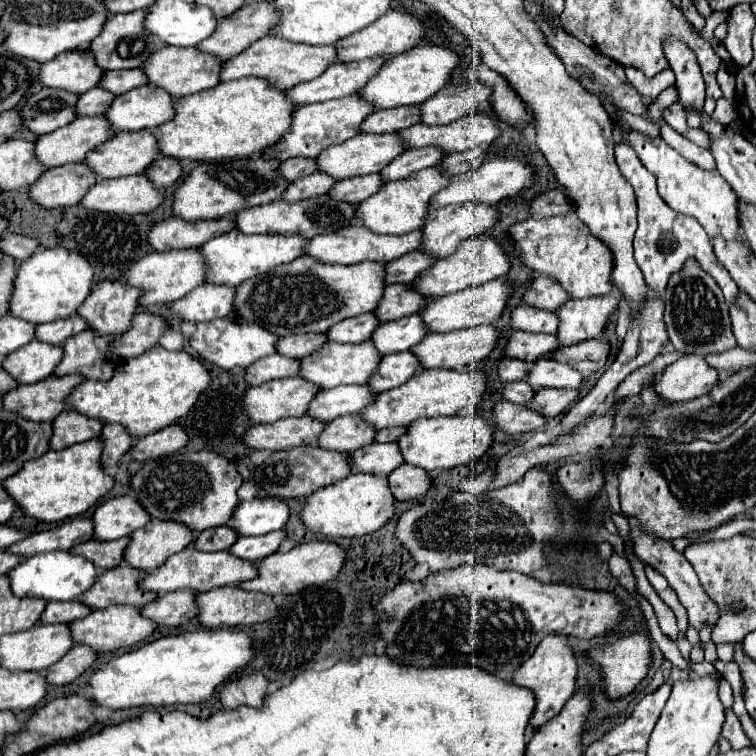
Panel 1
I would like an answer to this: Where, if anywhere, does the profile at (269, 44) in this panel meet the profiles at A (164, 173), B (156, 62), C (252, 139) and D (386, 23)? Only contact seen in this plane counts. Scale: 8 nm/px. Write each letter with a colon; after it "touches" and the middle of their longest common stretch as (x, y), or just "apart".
A: apart
B: touches (221, 71)
C: touches (256, 76)
D: touches (336, 52)

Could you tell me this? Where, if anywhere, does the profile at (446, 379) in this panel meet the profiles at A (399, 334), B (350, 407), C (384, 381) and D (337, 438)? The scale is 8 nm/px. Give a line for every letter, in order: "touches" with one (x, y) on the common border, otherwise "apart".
A: apart
B: touches (370, 405)
C: touches (401, 384)
D: touches (368, 421)

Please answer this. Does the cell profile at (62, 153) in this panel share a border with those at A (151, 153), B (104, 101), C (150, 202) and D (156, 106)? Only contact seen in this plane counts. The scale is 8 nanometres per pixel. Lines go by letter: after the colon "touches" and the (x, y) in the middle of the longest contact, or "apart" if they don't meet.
A: touches (98, 145)
B: touches (92, 115)
C: apart
D: touches (110, 122)

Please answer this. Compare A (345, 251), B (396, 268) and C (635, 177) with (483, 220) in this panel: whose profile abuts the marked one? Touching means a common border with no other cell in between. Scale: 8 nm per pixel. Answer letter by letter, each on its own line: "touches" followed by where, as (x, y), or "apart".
A: touches (423, 240)
B: touches (428, 253)
C: apart

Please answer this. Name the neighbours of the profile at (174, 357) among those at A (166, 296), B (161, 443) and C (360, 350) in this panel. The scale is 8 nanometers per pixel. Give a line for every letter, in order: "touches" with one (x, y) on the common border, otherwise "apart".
A: apart
B: touches (157, 431)
C: apart

